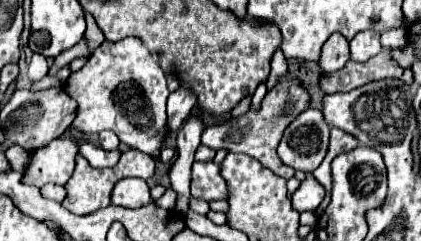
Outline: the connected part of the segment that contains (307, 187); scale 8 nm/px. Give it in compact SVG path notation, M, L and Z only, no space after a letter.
M307 175L307 179L301 183L301 187L291 195L291 205L299 213L315 211L323 199L325 199L323 187L319 187L319 183L315 183L313 175Z

